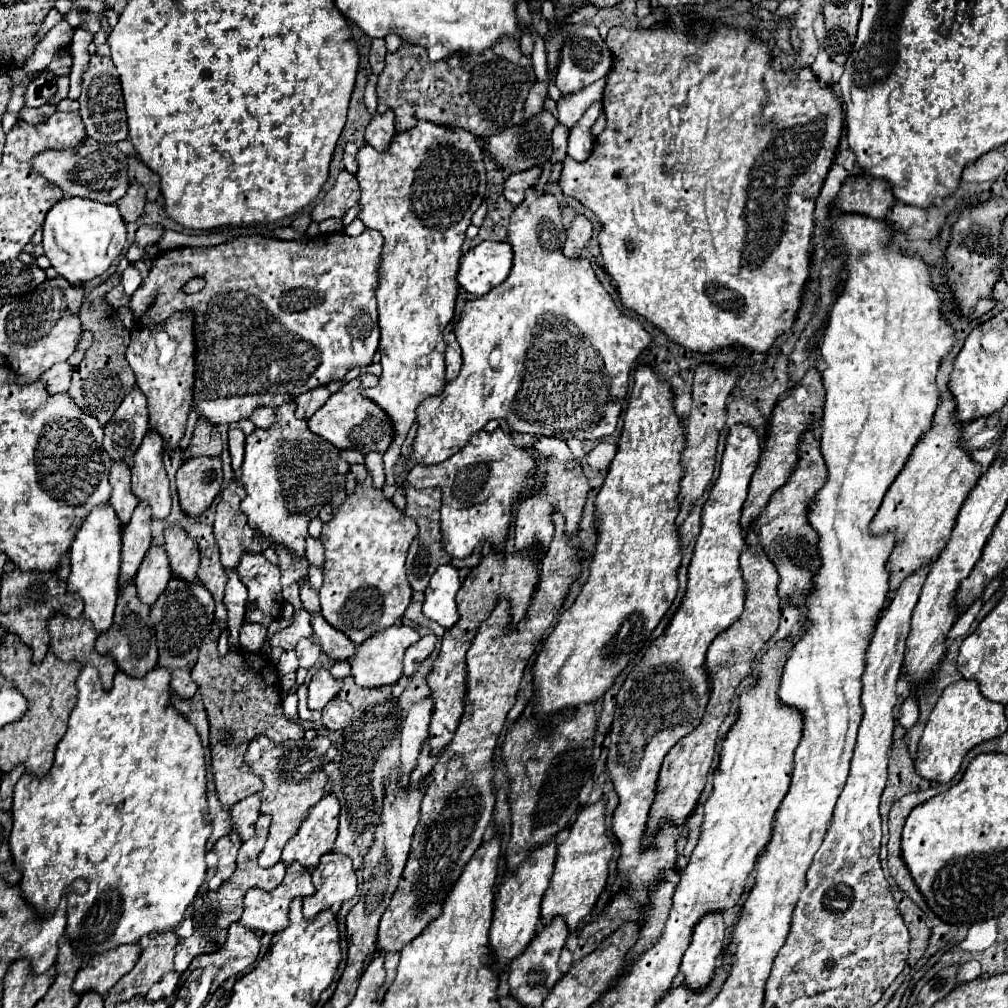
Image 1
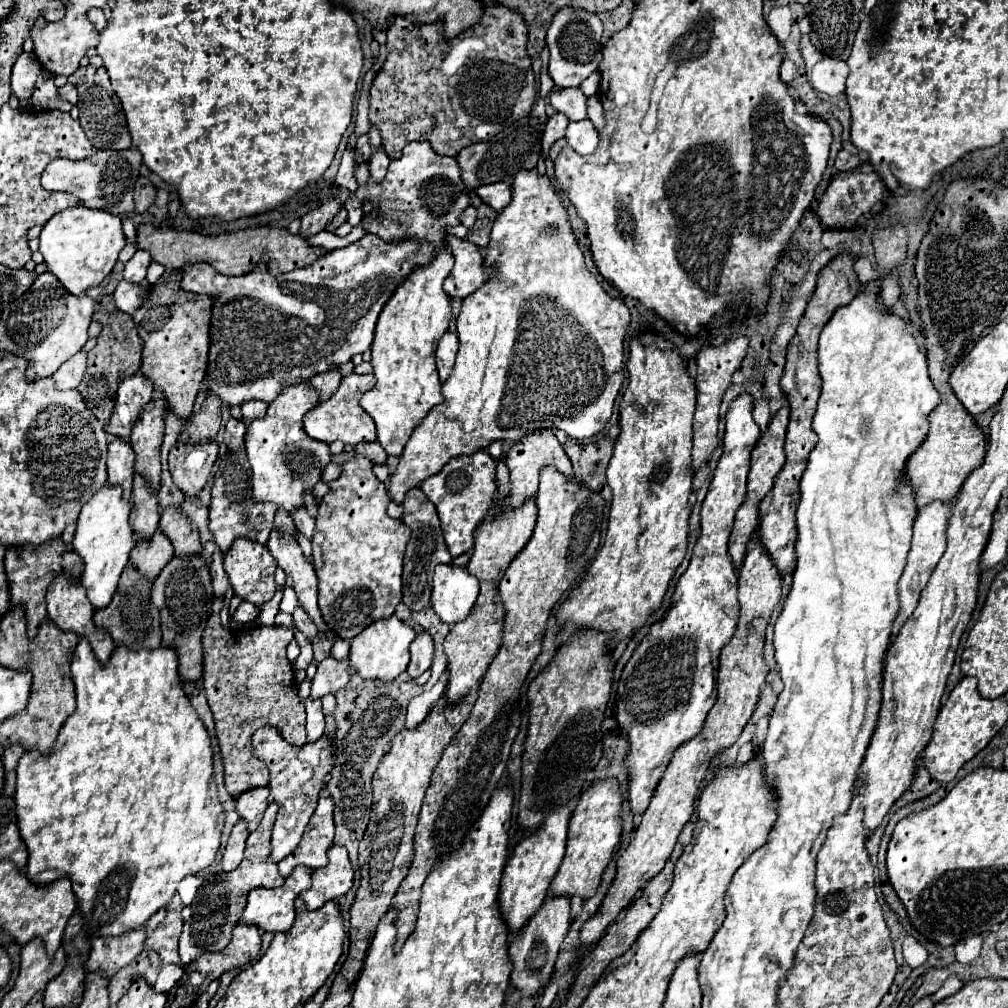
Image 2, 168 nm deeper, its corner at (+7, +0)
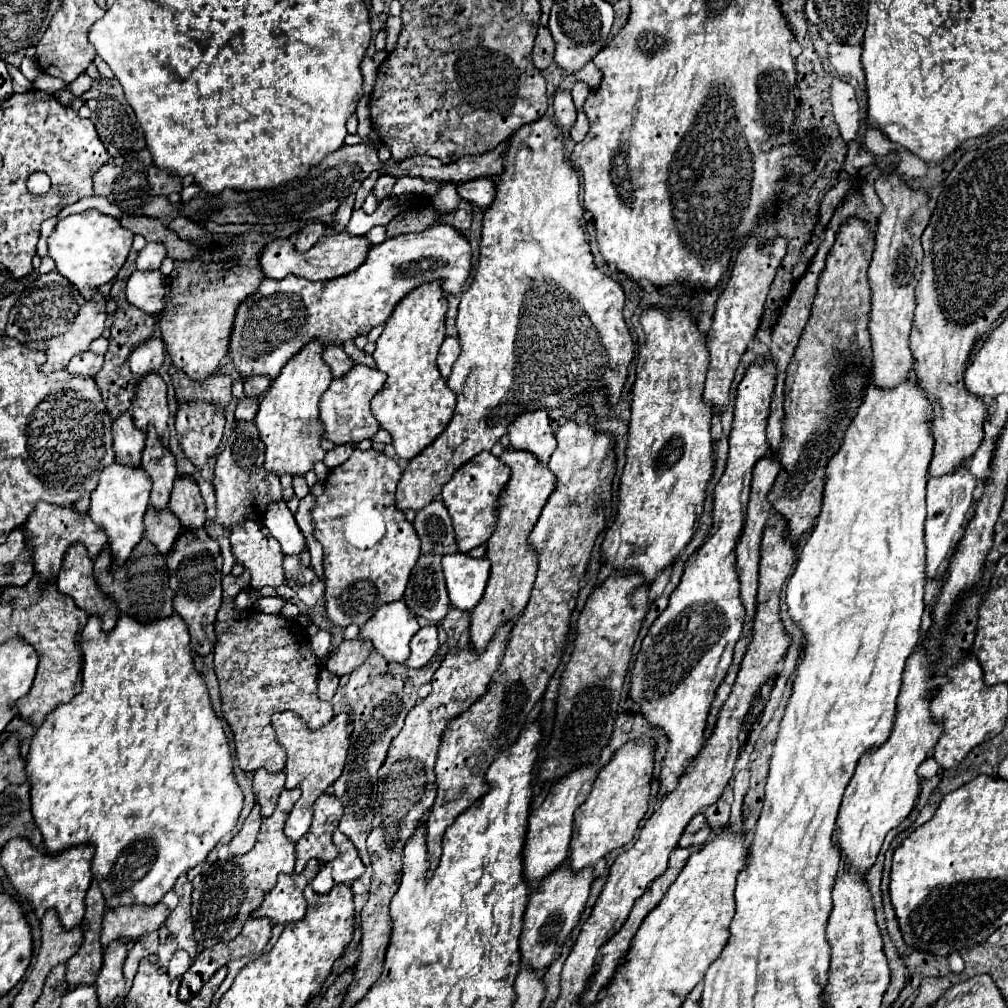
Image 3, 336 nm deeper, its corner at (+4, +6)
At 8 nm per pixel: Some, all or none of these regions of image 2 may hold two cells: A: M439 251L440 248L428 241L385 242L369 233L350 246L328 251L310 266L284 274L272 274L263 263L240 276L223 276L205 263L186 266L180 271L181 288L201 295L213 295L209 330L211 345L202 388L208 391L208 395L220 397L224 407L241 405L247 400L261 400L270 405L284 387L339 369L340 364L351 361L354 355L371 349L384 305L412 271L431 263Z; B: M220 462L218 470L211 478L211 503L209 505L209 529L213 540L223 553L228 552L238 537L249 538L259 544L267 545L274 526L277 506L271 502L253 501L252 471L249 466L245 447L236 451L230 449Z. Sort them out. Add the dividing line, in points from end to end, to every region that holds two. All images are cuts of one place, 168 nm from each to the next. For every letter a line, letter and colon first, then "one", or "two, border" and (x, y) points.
A: one
B: one

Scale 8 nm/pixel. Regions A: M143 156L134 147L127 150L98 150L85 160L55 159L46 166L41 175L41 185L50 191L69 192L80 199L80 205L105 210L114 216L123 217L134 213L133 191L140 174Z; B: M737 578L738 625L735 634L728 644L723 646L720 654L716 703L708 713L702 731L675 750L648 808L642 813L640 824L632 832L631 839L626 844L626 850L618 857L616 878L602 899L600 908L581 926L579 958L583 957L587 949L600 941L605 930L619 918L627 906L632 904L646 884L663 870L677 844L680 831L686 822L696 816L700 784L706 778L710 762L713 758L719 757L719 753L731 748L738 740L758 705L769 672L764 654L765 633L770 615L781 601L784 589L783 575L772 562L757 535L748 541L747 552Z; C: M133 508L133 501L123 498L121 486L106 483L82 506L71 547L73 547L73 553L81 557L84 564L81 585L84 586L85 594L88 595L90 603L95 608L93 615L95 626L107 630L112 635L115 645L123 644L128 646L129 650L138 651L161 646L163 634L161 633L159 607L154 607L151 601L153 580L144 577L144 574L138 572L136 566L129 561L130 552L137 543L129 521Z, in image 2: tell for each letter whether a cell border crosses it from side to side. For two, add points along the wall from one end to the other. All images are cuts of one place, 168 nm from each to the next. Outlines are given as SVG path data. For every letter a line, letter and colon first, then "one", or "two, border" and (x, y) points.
A: one
B: one
C: two, border (130, 562), (119, 575), (111, 599), (104, 607), (95, 609)

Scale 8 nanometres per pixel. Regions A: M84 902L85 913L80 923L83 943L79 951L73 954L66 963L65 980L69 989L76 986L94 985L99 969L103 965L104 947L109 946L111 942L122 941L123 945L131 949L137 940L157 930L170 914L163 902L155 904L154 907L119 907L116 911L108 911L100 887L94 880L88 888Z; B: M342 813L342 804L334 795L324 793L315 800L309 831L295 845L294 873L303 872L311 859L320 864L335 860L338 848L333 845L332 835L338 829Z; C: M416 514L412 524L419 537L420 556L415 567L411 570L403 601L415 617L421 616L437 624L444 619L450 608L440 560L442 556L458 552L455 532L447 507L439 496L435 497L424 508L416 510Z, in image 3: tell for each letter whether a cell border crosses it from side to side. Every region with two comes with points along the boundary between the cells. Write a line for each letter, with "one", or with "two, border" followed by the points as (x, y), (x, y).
A: two, border (106, 909), (101, 918), (99, 934), (99, 940), (104, 946)
B: one
C: one

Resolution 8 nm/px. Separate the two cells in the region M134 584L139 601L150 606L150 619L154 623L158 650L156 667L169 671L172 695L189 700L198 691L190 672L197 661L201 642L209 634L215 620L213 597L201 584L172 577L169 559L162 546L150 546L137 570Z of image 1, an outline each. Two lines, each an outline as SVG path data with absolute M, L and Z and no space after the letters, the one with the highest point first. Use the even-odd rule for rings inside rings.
M150 546L134 578L139 601L145 606L154 606L171 578L172 572L164 547Z
M175 577L169 580L154 606L150 606L150 619L154 623L158 650L156 667L169 671L170 691L181 700L189 700L197 694L198 686L191 680L190 672L197 661L202 640L212 629L214 609L214 600L207 588Z

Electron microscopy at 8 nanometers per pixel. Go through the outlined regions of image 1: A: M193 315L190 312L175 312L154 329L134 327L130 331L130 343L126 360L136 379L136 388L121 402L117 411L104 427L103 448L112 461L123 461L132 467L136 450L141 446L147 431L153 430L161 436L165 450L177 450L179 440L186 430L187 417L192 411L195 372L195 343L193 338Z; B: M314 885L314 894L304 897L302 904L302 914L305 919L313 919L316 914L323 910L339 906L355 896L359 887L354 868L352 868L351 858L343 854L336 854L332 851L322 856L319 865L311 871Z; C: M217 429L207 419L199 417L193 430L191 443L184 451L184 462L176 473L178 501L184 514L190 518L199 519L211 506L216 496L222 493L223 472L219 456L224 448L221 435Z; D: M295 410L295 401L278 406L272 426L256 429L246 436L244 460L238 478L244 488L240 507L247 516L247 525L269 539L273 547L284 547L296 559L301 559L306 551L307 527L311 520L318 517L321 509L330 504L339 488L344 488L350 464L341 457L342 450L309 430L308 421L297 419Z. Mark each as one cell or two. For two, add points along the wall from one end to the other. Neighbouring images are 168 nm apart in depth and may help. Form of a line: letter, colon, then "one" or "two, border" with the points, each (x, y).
A: two, border (136, 388), (145, 398), (147, 422), (150, 428)
B: one
C: two, border (218, 457), (199, 455), (184, 459)
D: one

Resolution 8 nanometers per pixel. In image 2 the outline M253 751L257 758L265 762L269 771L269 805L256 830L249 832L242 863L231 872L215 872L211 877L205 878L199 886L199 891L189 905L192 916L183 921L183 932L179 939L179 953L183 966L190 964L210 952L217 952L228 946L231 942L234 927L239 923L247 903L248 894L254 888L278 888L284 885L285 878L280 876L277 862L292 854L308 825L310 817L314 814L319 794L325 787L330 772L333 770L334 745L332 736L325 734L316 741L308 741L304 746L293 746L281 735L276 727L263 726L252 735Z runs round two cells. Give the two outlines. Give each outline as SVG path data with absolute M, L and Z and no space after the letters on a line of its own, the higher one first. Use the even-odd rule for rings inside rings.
M263 726L252 735L253 751L265 762L269 771L269 803L280 805L271 834L271 859L274 863L292 854L314 814L319 794L333 770L334 745L332 736L325 734L304 746L293 746L276 727Z
M269 803L256 830L249 832L242 863L231 872L215 872L205 878L199 891L189 905L192 916L183 921L183 932L179 939L179 953L183 966L190 964L210 952L217 952L231 942L234 927L239 923L247 903L248 894L254 888L278 888L284 885L277 863L271 859L271 834L280 805Z

